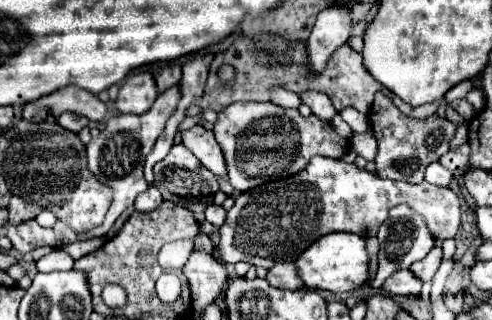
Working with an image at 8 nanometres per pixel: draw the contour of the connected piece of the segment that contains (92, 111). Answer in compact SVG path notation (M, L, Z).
M66 86L28 102L22 108L22 118L28 122L44 122L48 116L58 118L64 112L74 112L92 122L100 122L106 114L106 104L100 102L92 92L86 92L78 86Z

